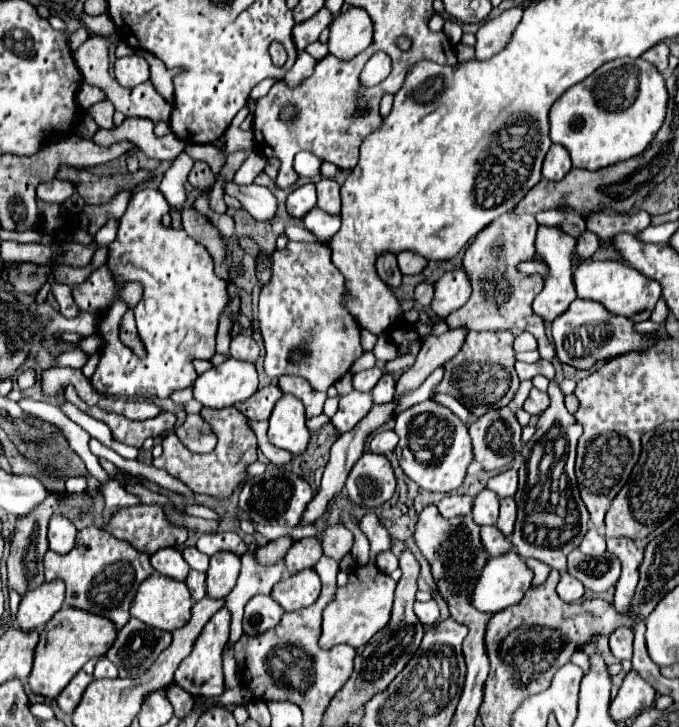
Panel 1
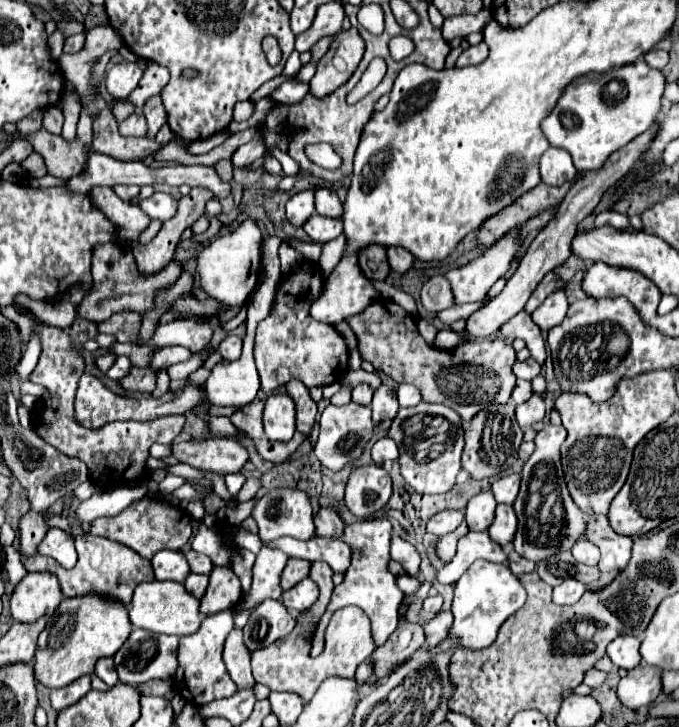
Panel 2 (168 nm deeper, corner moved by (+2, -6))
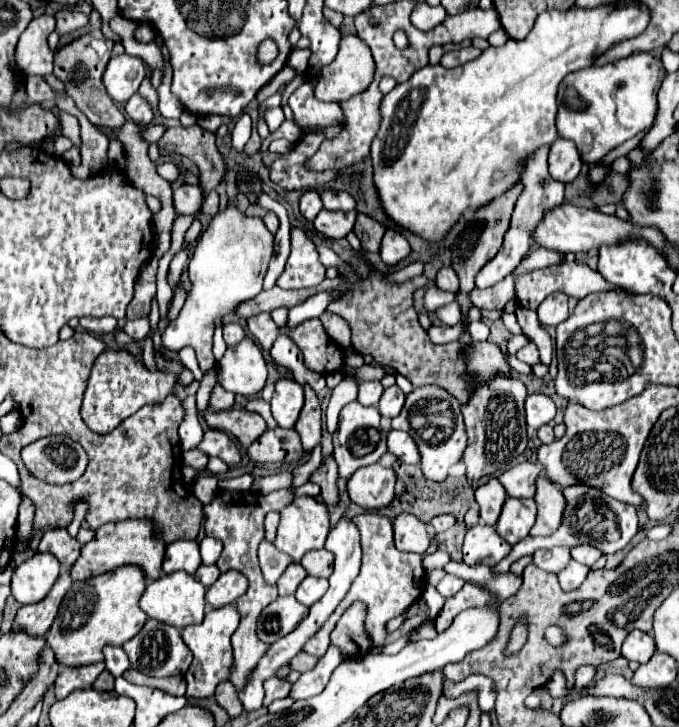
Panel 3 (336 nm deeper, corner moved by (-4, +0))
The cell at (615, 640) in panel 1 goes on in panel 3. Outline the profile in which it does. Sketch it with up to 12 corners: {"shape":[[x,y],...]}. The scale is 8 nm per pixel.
{"shape":[[628,633],[622,655],[628,661],[648,663],[654,655],[652,635]]}

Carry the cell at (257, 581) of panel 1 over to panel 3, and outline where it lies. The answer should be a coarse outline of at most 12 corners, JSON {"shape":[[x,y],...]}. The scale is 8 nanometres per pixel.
{"shape":[[296,497],[280,511],[274,545],[294,561],[322,549],[326,503]]}

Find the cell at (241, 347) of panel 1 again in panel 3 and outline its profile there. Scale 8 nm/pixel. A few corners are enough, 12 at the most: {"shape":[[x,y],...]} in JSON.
{"shape":[[224,323],[224,341],[230,347],[246,337],[238,323]]}

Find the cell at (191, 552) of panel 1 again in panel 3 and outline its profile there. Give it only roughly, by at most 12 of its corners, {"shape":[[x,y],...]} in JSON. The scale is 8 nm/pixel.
{"shape":[[214,537],[200,541],[202,561],[214,565],[222,553],[222,543]]}

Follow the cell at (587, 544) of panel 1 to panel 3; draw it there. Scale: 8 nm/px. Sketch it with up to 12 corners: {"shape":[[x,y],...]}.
{"shape":[[578,545],[570,553],[578,563],[592,567],[602,557],[594,545]]}

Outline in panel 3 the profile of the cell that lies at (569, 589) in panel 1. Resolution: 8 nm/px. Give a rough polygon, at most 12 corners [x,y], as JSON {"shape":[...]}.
{"shape":[[578,561],[558,573],[560,587],[572,591],[586,579],[588,567]]}

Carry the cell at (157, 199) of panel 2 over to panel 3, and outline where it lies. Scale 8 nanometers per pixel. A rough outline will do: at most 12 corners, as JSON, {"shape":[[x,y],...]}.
{"shape":[[200,185],[174,187],[178,213],[192,215],[204,201]]}

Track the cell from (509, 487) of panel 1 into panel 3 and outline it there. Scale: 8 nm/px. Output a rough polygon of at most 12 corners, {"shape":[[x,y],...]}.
{"shape":[[520,463],[498,479],[510,497],[534,497],[542,463]]}

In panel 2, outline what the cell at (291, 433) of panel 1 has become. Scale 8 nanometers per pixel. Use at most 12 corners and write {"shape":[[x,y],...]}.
{"shape":[[288,393],[270,395],[264,431],[286,443],[296,431],[296,409]]}

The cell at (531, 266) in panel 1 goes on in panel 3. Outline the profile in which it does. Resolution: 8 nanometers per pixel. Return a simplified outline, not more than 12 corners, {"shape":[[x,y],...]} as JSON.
{"shape":[[458,303],[438,307],[434,313],[444,325],[460,321]]}

